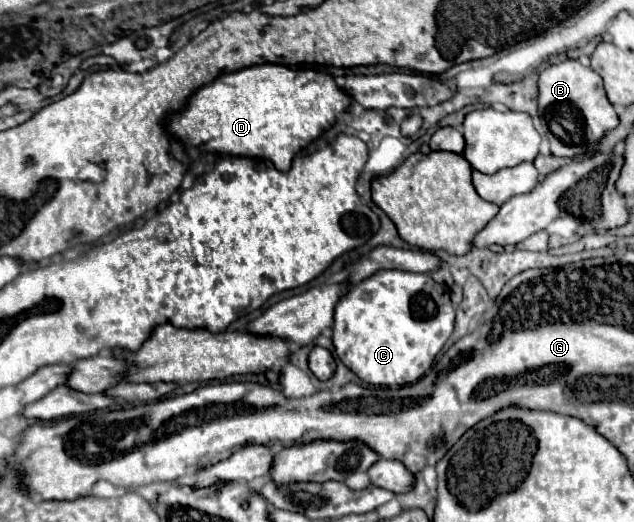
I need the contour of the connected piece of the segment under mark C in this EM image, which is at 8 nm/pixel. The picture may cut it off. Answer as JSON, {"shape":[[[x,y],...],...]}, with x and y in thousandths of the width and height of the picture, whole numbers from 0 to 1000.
{"shape":[[[601,515],[573,534],[566,546],[550,550],[547,561],[532,577],[525,607],[525,665],[541,699],[582,738],[626,741],[661,730],[661,722],[667,722],[670,711],[683,699],[689,676],[715,638],[718,592],[711,584],[705,550],[686,542],[677,523]]]}

